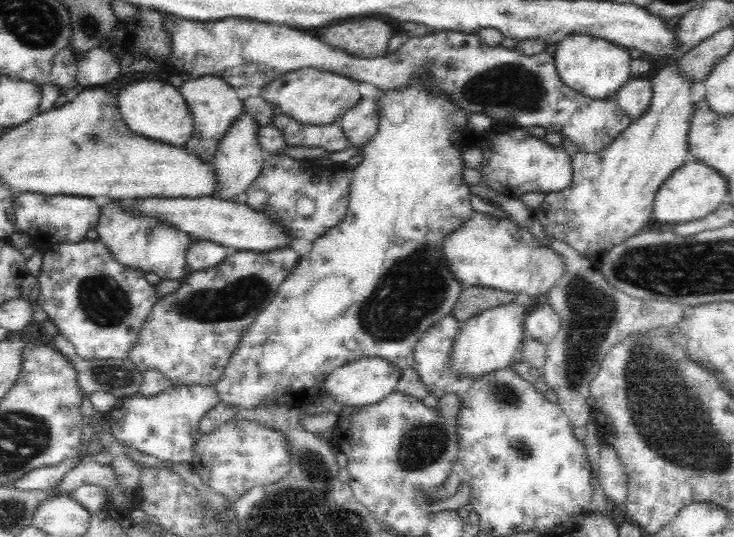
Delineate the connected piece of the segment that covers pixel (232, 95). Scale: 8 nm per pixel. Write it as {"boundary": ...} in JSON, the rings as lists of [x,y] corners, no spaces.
{"boundary":[[[208,74],[201,75],[197,79],[190,78],[178,89],[192,114],[192,119],[194,119],[192,138],[182,147],[200,157],[202,161],[211,162],[222,137],[227,133],[232,123],[244,114],[243,102],[237,98],[236,90],[228,85],[228,81],[224,81],[218,75]]]}

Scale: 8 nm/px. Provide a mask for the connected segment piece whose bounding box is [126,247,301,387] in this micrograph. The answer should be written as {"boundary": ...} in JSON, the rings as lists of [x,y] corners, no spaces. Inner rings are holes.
{"boundary":[[[292,247],[261,253],[250,252],[250,250],[240,250],[240,252],[233,250],[226,256],[226,260],[222,260],[214,268],[196,270],[196,272],[189,271],[187,276],[181,280],[182,286],[176,292],[156,300],[150,314],[142,322],[138,340],[126,359],[130,359],[134,363],[134,367],[142,374],[148,368],[155,368],[172,382],[170,387],[214,386],[222,376],[234,348],[238,346],[240,338],[244,336],[245,329],[254,322],[259,312],[262,312],[272,302],[276,291],[299,261],[301,254],[298,256],[294,251]]]}

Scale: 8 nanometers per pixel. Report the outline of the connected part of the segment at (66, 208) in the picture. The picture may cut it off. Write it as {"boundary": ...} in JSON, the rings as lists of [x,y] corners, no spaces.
{"boundary":[[[22,193],[15,196],[12,207],[16,232],[26,232],[30,238],[30,245],[45,250],[63,243],[75,244],[87,240],[86,234],[92,228],[97,228],[101,211],[90,197],[46,196],[38,193]]]}

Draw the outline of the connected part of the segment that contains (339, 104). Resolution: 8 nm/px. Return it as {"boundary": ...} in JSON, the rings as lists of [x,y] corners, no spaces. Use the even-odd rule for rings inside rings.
{"boundary":[[[299,68],[276,77],[261,89],[260,96],[270,104],[275,114],[281,113],[294,120],[316,126],[340,122],[342,116],[361,100],[359,81],[317,68]]]}

